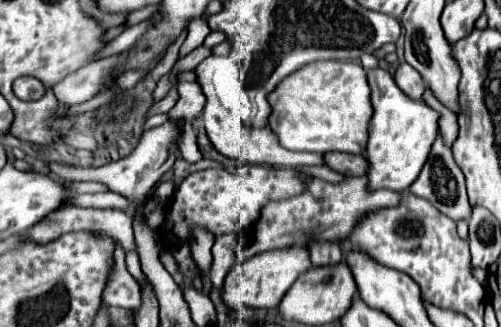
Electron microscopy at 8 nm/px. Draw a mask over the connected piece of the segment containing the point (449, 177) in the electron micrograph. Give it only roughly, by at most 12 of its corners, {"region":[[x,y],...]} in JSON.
{"region":[[442,135],[410,187],[438,211],[468,219],[464,175]]}

